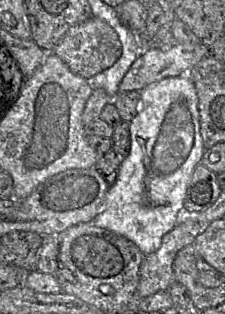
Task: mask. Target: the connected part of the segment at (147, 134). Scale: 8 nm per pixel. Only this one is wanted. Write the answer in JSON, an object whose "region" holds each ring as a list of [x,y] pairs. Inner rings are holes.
{"region":[[[188,75],[164,78],[145,87],[140,95],[138,113],[130,122],[130,152],[121,162],[115,182],[106,191],[102,209],[89,223],[129,239],[147,255],[160,247],[163,235],[182,218],[187,187],[205,147],[200,134],[198,97]]]}

